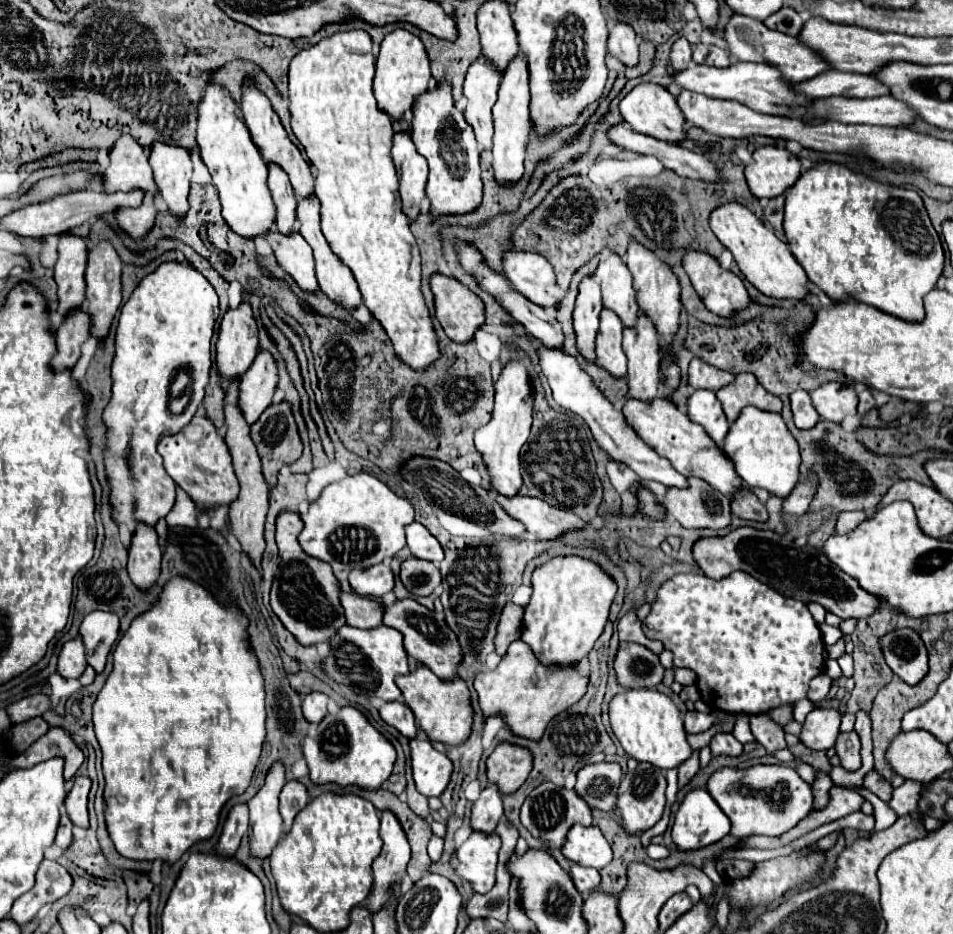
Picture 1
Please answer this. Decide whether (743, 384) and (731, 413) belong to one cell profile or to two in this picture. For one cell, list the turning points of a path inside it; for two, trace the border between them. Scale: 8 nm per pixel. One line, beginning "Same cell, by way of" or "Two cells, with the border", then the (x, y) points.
Same cell, by way of (738, 406)

